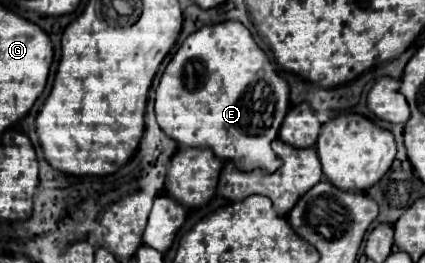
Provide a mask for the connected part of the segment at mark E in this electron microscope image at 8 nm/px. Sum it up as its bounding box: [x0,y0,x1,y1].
[156,21,288,173]

